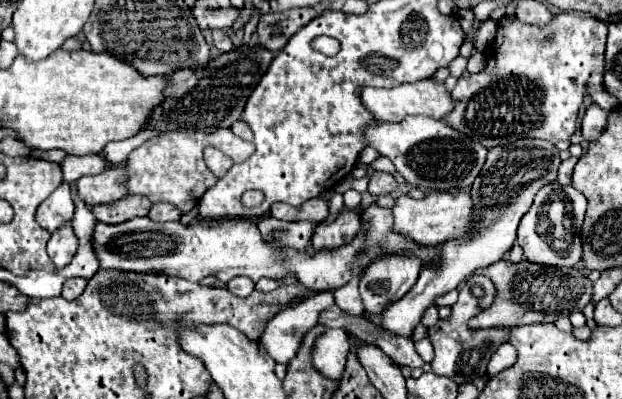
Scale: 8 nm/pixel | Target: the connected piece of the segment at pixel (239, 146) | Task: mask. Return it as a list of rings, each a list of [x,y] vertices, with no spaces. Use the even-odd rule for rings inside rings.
[[[216,130],[210,134],[208,132],[164,132],[164,136],[154,136],[146,140],[122,164],[122,168],[126,170],[124,186],[128,194],[146,196],[152,204],[170,202],[176,208],[180,208],[180,212],[184,214],[190,212],[200,202],[200,196],[218,180],[204,164],[202,154],[206,146],[224,150],[224,154],[234,156],[236,160],[246,160],[254,152],[254,144],[234,136],[232,130]]]

